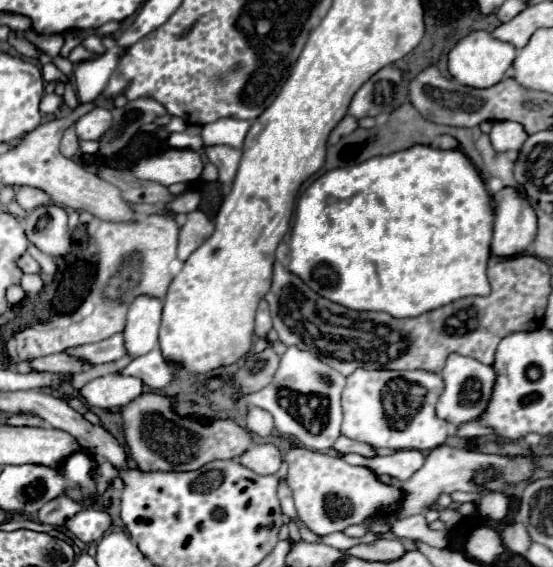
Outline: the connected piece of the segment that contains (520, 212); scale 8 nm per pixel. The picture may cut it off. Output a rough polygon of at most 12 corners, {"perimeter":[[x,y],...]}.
{"perimeter":[[516,187],[494,193],[492,253],[524,253],[536,213]]}

